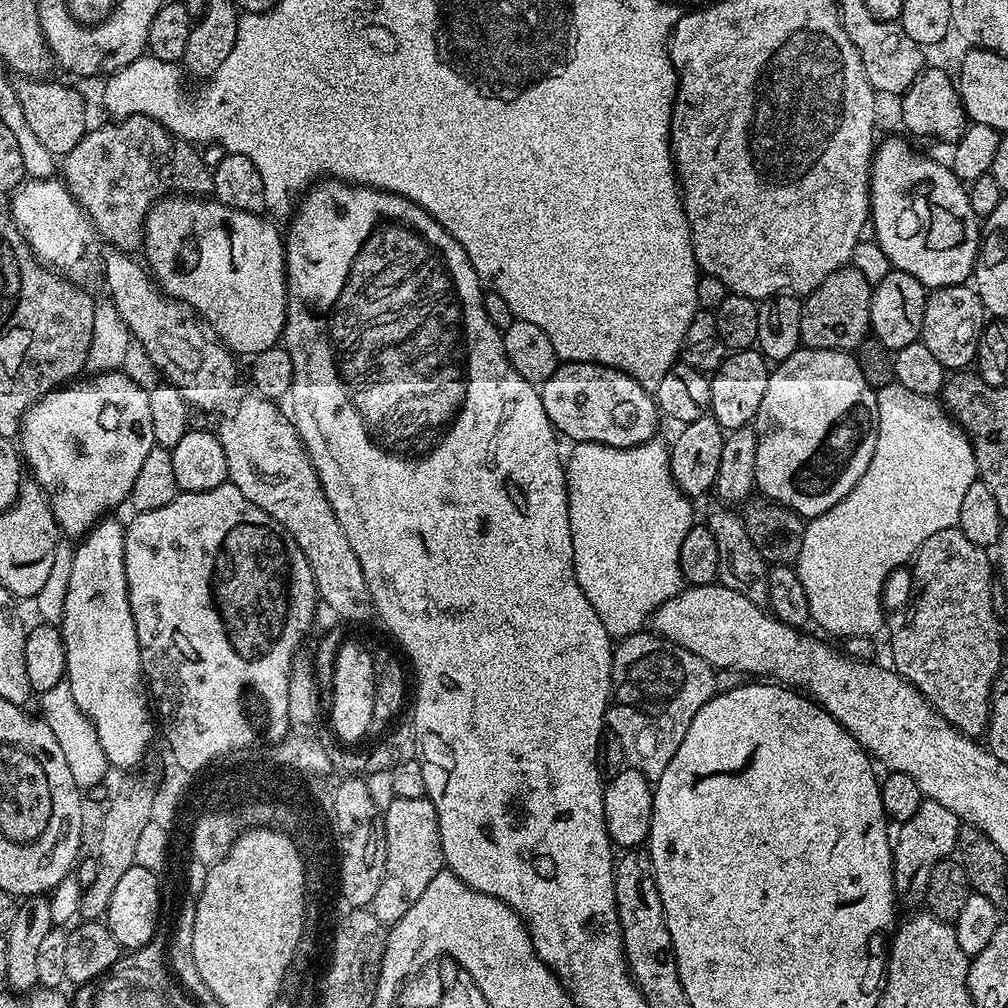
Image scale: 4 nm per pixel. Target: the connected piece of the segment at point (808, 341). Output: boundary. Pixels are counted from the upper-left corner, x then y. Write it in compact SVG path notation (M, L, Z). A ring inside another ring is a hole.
M853 266L834 270L802 300L800 343L806 348L851 353L870 336L873 281Z

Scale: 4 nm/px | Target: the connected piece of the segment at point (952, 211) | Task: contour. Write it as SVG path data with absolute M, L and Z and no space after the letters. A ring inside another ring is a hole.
M884 140L875 145L872 157L872 170L868 177L868 199L870 201L870 228L876 231L876 244L880 247L880 252L889 260L891 267L898 272L909 272L918 282L923 284L925 289L935 290L965 283L973 275L976 266L976 255L980 252L980 242L982 239L982 224L974 214L970 206L967 187L956 177L955 172L947 163L939 164L936 160L931 160L928 156L923 156L920 152L915 152L904 140Z

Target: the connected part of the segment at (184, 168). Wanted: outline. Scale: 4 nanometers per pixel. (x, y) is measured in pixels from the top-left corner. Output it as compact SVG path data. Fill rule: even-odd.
M125 116L119 122L108 122L101 128L93 127L62 157L62 179L70 194L84 209L92 227L104 240L109 240L118 250L139 249L144 234L144 215L156 203L158 197L169 194L208 194L212 192L212 168L198 153L192 152L189 141L172 135L154 118L149 116Z

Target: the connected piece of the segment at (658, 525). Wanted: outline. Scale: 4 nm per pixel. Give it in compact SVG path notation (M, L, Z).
M660 438L647 440L633 448L615 448L605 444L577 443L572 452L572 457L566 460L566 475L568 478L568 513L570 514L570 534L574 542L574 574L578 578L578 586L582 586L582 594L594 606L598 618L602 618L602 626L606 626L609 636L623 638L634 636L651 621L653 612L659 610L664 603L677 596L685 587L686 581L683 570L680 569L680 547L686 539L686 534L694 525L692 519L693 501L680 491L672 477L672 465L670 463L670 452L660 441Z

